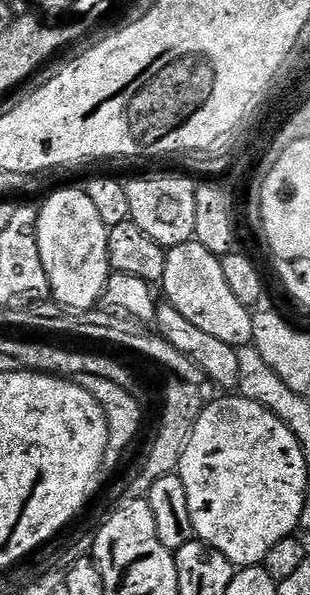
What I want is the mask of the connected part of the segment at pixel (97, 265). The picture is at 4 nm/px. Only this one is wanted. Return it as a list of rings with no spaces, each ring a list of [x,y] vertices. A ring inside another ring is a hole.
[[[63,187],[41,203],[37,221],[37,249],[41,249],[45,277],[49,277],[51,299],[60,308],[87,311],[95,302],[98,304],[102,300],[107,279],[112,273],[107,229],[93,201],[89,201],[86,190]]]

